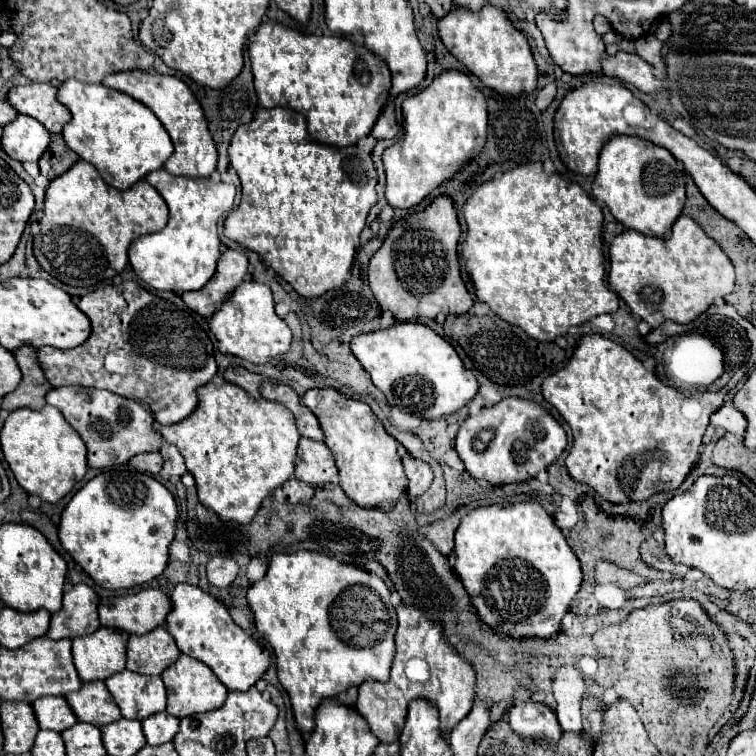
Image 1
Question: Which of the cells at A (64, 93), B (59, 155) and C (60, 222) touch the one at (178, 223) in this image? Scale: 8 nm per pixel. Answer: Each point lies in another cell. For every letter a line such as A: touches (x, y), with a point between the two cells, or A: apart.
A: touches (153, 171)
B: apart
C: touches (155, 231)

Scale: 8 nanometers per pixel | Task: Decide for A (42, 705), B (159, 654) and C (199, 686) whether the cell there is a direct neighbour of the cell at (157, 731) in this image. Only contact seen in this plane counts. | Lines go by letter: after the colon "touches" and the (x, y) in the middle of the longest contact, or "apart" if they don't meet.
A: apart
B: apart
C: touches (172, 714)

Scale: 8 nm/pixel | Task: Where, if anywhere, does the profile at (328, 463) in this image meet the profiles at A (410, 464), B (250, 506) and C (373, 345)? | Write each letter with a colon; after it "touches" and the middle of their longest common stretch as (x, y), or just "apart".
A: apart
B: touches (296, 456)
C: apart

